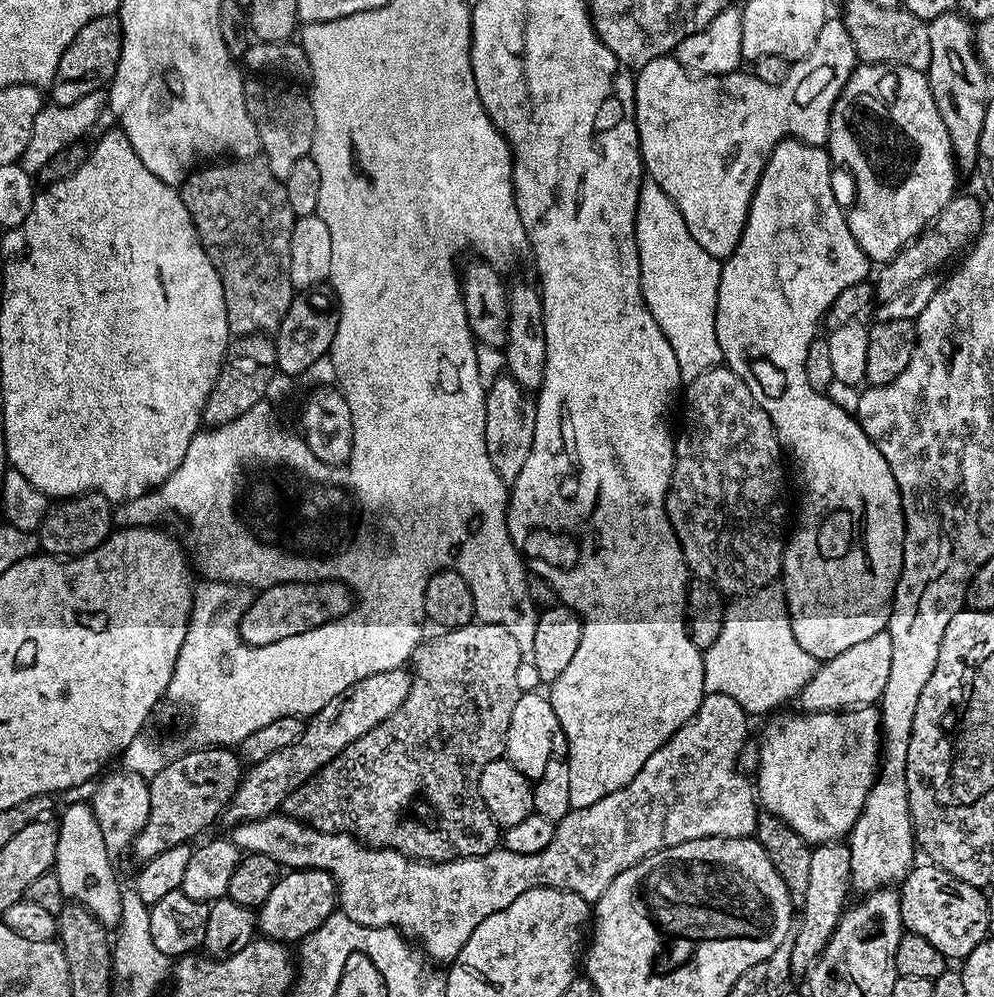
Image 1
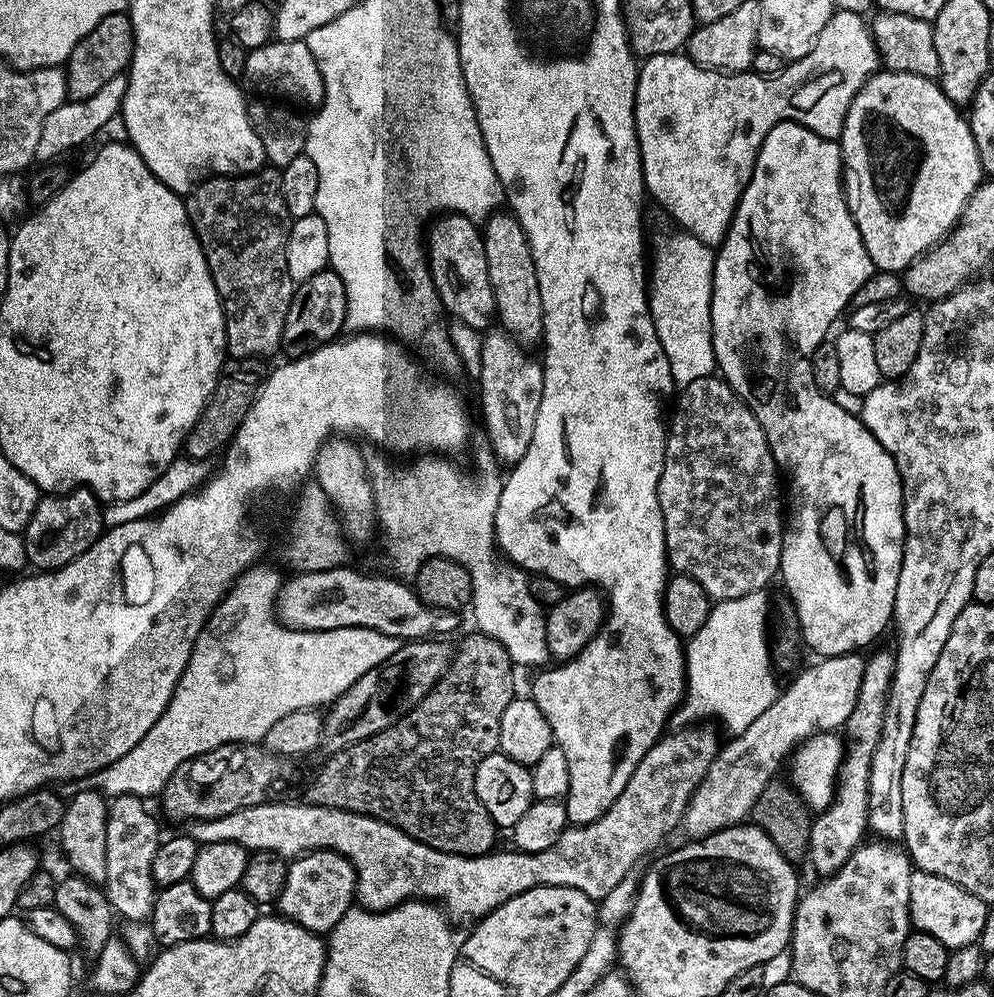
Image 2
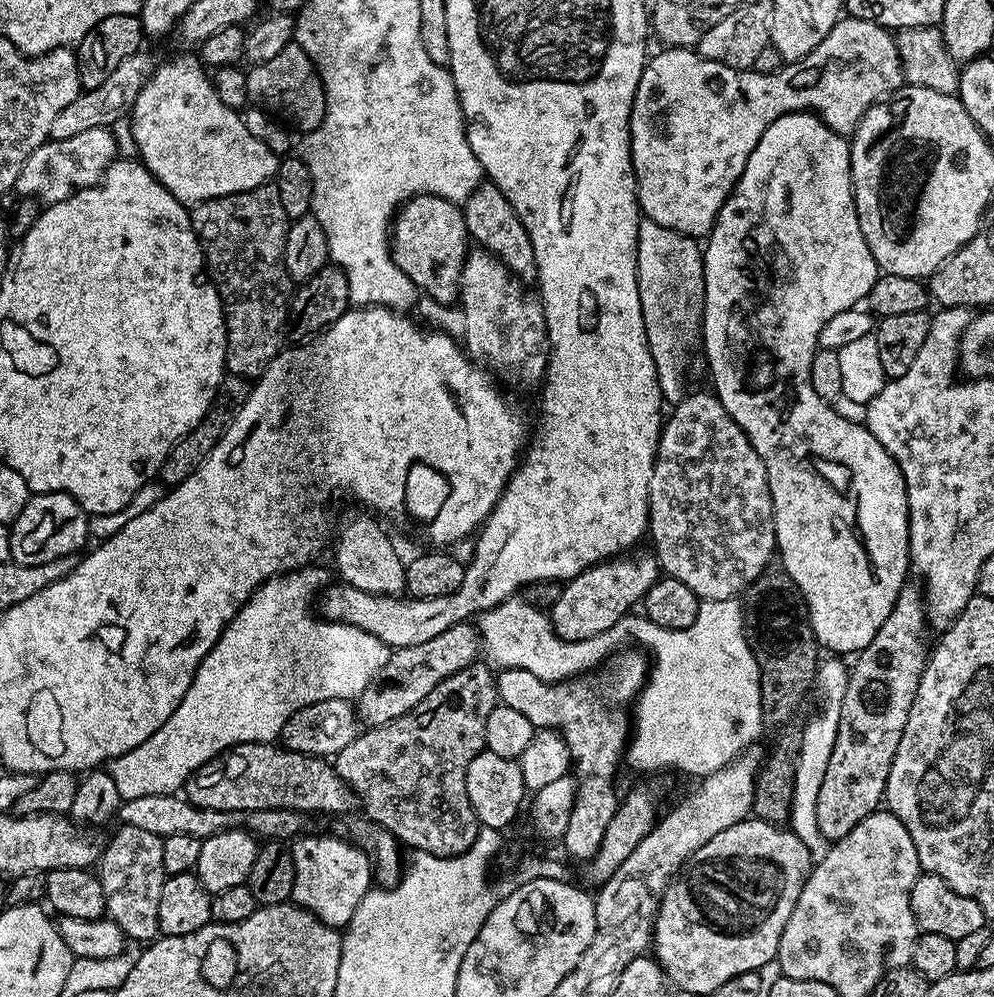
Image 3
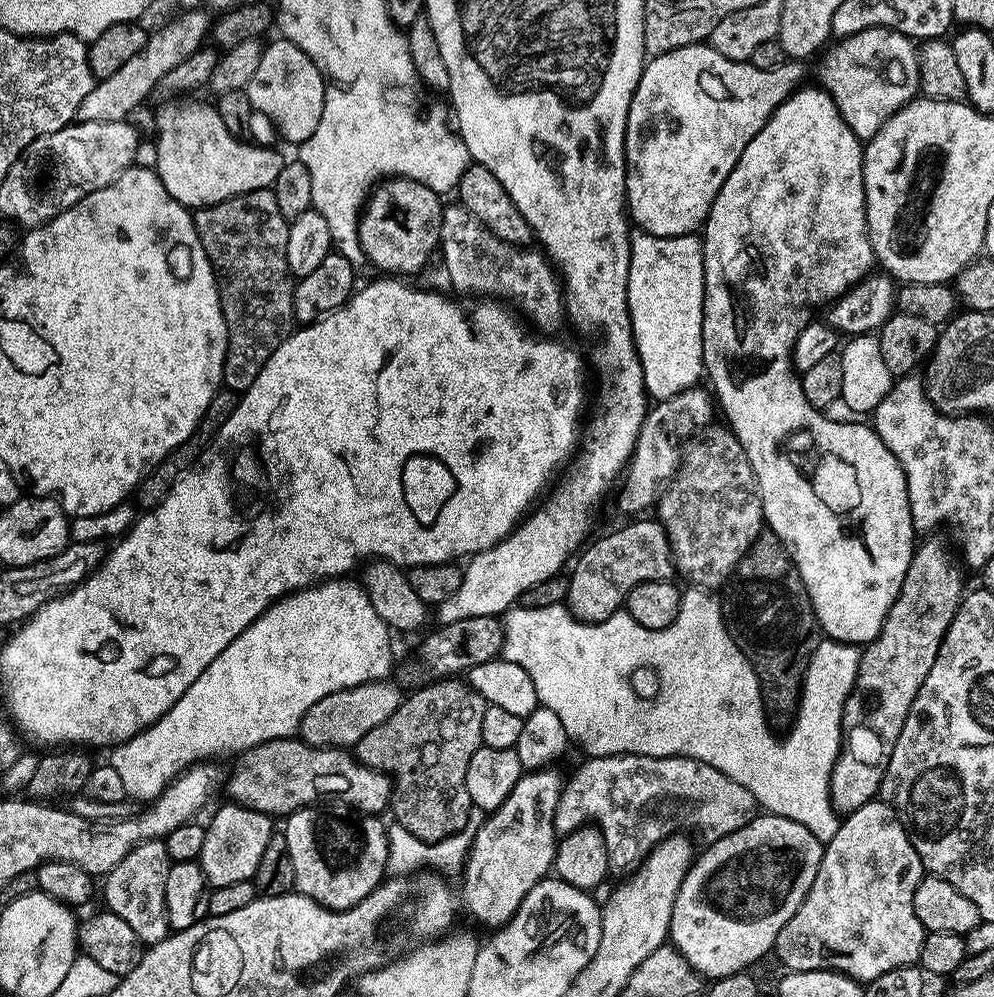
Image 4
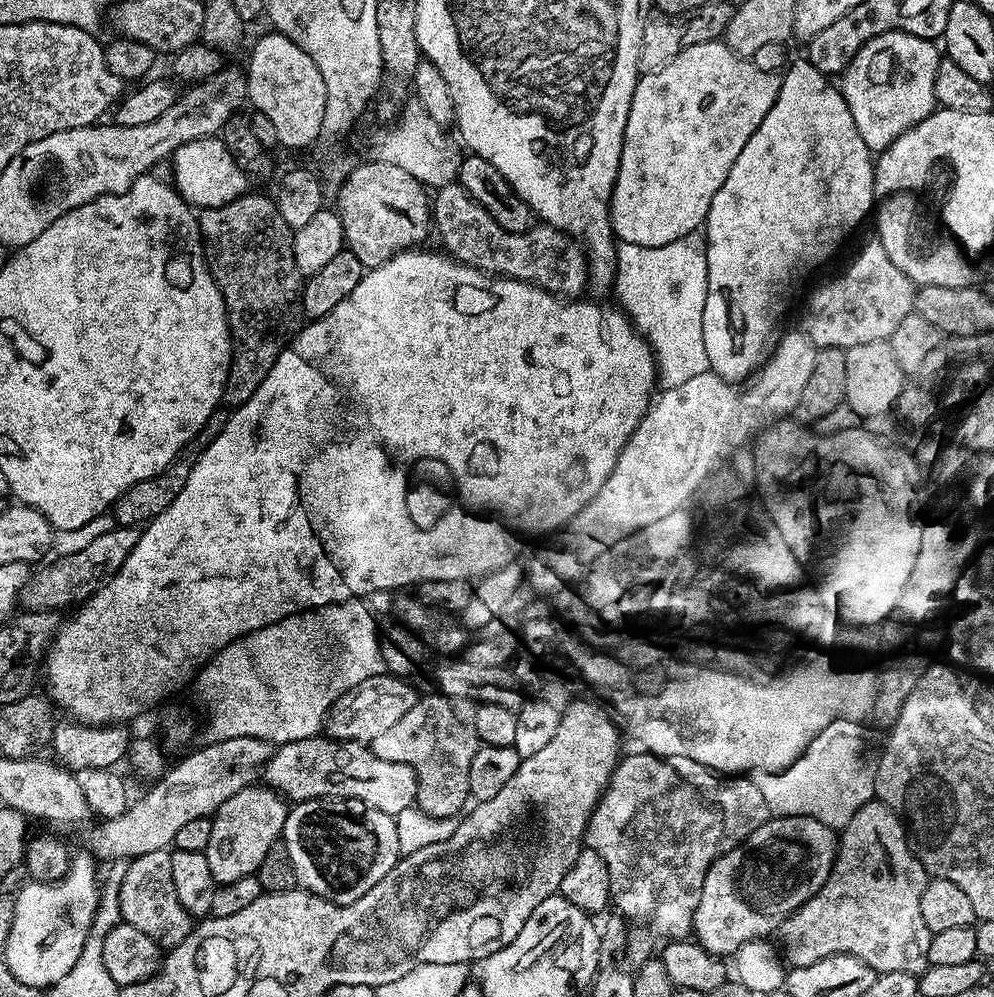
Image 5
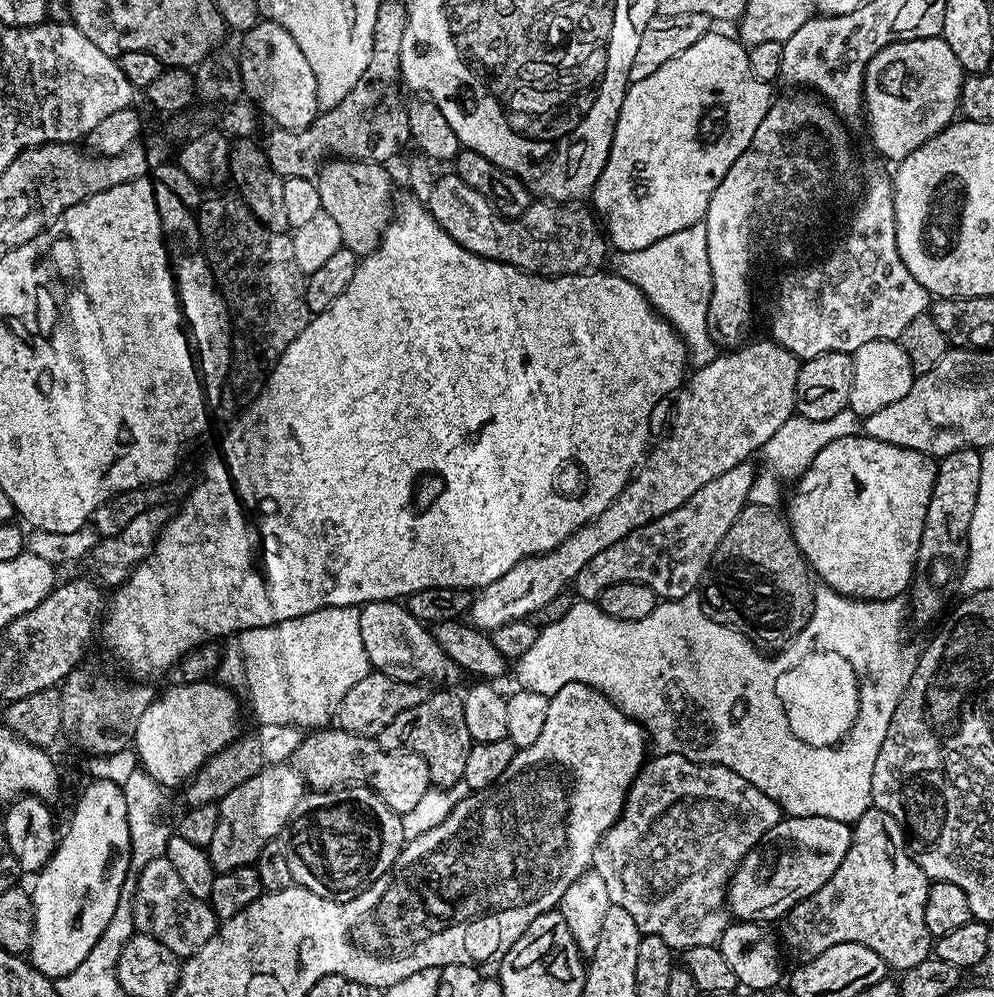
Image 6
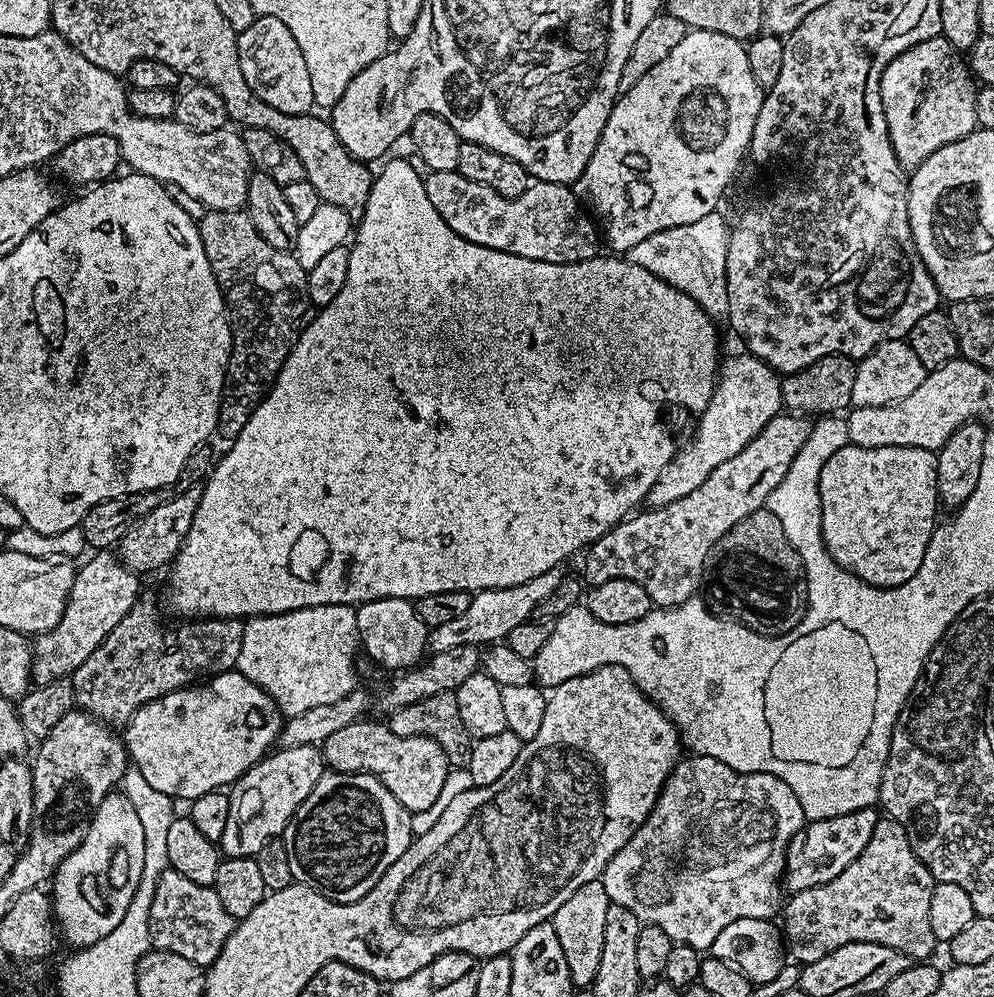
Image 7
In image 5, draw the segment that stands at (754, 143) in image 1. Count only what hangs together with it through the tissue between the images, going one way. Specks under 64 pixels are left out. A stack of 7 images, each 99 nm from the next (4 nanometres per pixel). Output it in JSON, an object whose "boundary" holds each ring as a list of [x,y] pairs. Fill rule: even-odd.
{"boundary":[[[895,30],[870,38],[870,42],[863,44],[858,54],[854,54],[854,58],[848,63],[848,69],[839,77],[838,87],[846,98],[846,106],[850,106],[850,114],[854,114],[854,126],[858,126],[862,142],[866,142],[873,154],[885,152],[902,133],[936,111],[938,105],[934,94],[934,78],[938,74],[941,59],[941,49],[933,41]],[[711,40],[682,50],[666,66],[637,79],[610,206],[612,234],[617,241],[660,247],[705,227],[710,202],[722,190],[730,166],[742,154],[742,146],[750,142],[750,134],[762,126],[762,118],[770,114],[770,106],[778,98],[780,77],[779,72],[758,70],[751,59],[734,54],[720,40]]]}

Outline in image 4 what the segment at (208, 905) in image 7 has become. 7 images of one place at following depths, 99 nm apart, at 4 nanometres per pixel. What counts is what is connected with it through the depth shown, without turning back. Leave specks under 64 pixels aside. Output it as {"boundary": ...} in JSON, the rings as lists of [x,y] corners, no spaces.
{"boundary":[[[163,839],[147,840],[134,846],[102,880],[107,911],[118,914],[145,946],[162,942],[170,935],[166,916],[166,874],[172,863]]]}

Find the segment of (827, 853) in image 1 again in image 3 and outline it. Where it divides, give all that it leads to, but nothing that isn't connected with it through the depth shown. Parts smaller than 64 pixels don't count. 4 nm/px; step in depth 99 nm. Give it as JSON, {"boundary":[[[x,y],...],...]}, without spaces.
{"boundary":[[[905,582],[890,614],[886,614],[886,622],[878,626],[878,634],[870,638],[864,649],[855,653],[853,660],[856,661],[848,668],[846,694],[840,707],[834,750],[830,750],[830,762],[826,762],[826,774],[822,774],[822,786],[818,786],[816,817],[818,830],[823,834],[825,841],[835,842],[846,838],[846,834],[850,834],[850,830],[854,830],[854,826],[858,826],[862,818],[866,818],[881,807],[890,766],[894,762],[898,742],[902,742],[902,730],[906,730],[906,718],[910,718],[910,706],[914,706],[924,665],[927,664],[930,655],[928,632],[930,633],[930,625],[926,619],[921,585],[916,582]]]}

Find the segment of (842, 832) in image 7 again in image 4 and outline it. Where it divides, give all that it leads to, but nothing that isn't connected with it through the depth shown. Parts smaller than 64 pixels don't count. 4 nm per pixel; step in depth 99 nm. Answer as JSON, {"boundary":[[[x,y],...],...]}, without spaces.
{"boundary":[[[757,814],[746,826],[742,826],[738,830],[726,834],[720,840],[711,841],[707,847],[708,849],[701,856],[699,853],[693,859],[692,864],[688,868],[686,878],[680,883],[680,889],[676,895],[674,910],[670,918],[668,934],[672,947],[680,951],[682,958],[686,958],[686,962],[690,962],[690,966],[694,966],[694,970],[699,972],[701,977],[713,981],[722,978],[726,974],[734,974],[735,972],[751,969],[753,967],[751,964],[755,960],[762,959],[767,952],[769,955],[775,949],[776,939],[782,930],[782,926],[786,926],[786,922],[790,922],[790,918],[794,918],[798,906],[802,906],[802,902],[806,898],[806,894],[818,874],[818,866],[824,857],[824,844],[818,838],[814,838],[814,834],[810,834],[810,830],[806,830],[806,826],[802,826],[802,822],[794,822],[785,816]]]}

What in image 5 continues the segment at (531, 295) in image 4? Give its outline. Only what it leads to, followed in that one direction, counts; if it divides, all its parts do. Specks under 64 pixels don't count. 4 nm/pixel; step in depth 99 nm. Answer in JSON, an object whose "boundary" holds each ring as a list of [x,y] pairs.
{"boundary":[[[458,182],[444,184],[435,189],[430,203],[435,235],[440,235],[440,240],[444,243],[443,251],[458,263],[476,268],[480,272],[508,276],[511,280],[526,280],[529,284],[537,284],[542,290],[563,294],[568,298],[579,297],[583,293],[580,291],[589,287],[587,255],[579,239],[569,236],[568,233],[543,222],[533,223],[532,228],[525,232],[502,230],[502,226],[498,226],[498,222],[494,222],[494,218],[490,218],[484,207]]]}

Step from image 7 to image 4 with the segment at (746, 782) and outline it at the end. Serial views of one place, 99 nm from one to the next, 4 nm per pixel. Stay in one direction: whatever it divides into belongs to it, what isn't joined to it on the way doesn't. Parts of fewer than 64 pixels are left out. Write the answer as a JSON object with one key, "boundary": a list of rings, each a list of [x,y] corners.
{"boundary":[[[631,755],[594,757],[592,759],[585,759],[583,762],[585,764],[582,765],[572,777],[567,777],[567,779],[564,780],[564,789],[560,791],[560,797],[558,798],[558,810],[554,810],[554,830],[556,831],[557,837],[562,837],[569,836],[569,834],[579,828],[591,824],[595,825],[604,836],[604,841],[608,847],[608,862],[615,871],[617,868],[618,871],[625,871],[624,873],[627,873],[629,870],[635,869],[644,861],[645,856],[656,847],[659,841],[663,840],[666,836],[675,836],[688,830],[684,828],[693,828],[694,831],[701,832],[706,838],[705,841],[711,842],[713,840],[720,840],[726,834],[730,834],[734,830],[746,826],[758,814],[758,805],[754,794],[750,794],[750,790],[746,790],[746,786],[738,786],[738,782],[734,782],[734,778],[726,778],[726,774],[722,774],[714,766],[706,766],[706,762],[698,762],[685,756]]]}

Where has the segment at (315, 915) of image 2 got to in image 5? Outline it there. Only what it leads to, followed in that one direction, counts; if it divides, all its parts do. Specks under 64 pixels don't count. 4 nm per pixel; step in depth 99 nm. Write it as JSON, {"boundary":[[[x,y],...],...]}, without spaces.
{"boundary":[[[302,800],[288,809],[283,842],[294,862],[296,883],[332,904],[358,902],[399,862],[402,849],[393,817],[361,800]]]}

